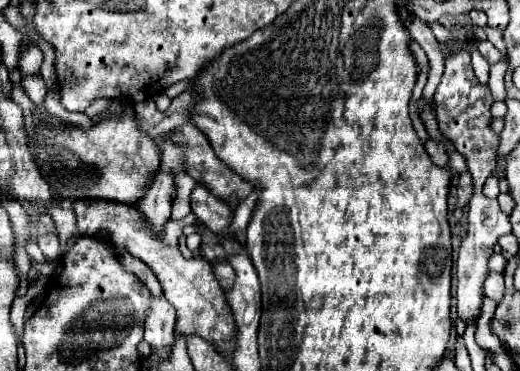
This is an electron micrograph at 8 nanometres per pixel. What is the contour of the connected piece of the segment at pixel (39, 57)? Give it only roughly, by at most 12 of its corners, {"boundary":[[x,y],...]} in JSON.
{"boundary":[[38,47],[20,55],[22,75],[40,73],[44,55]]}

